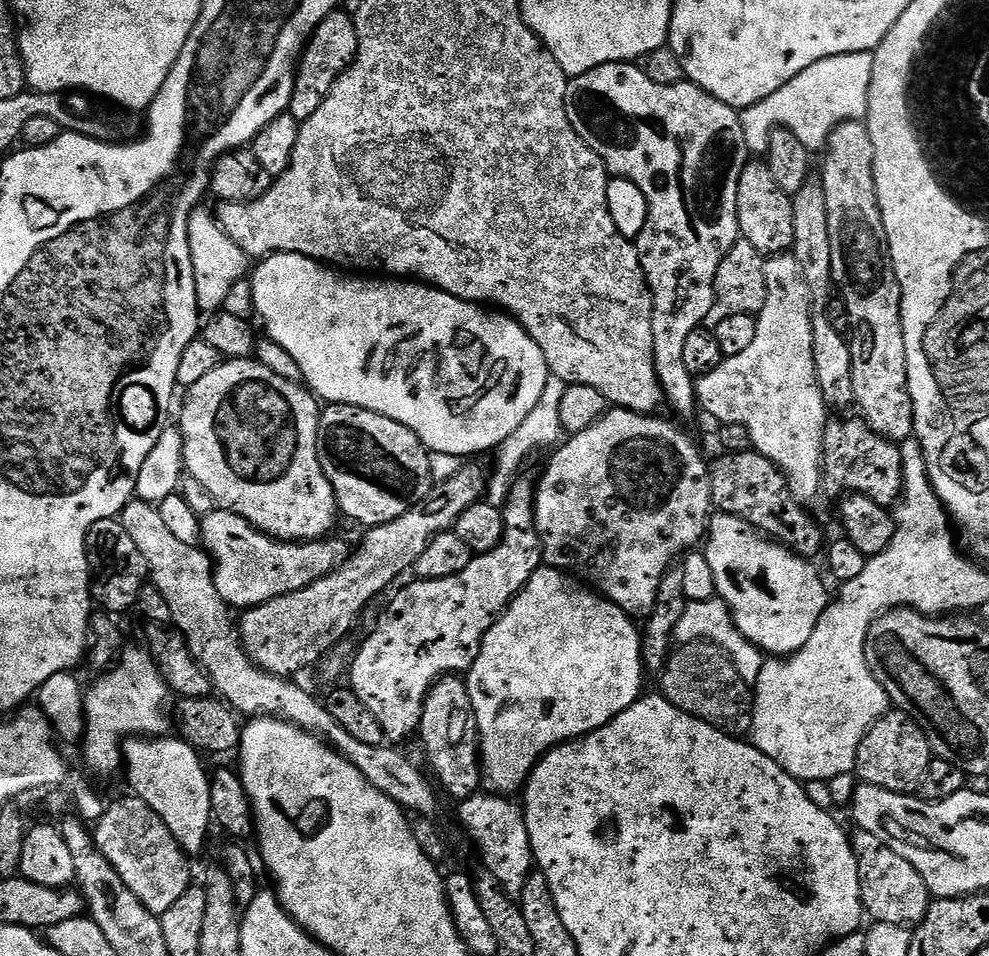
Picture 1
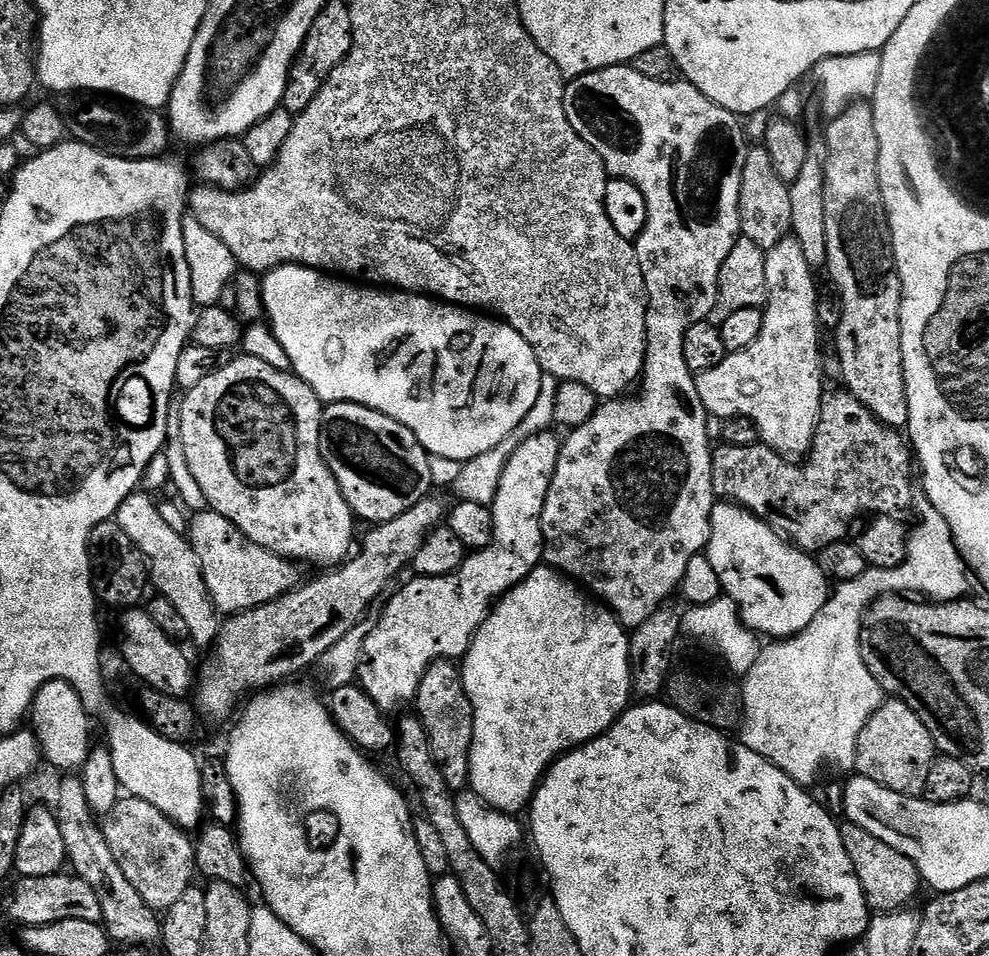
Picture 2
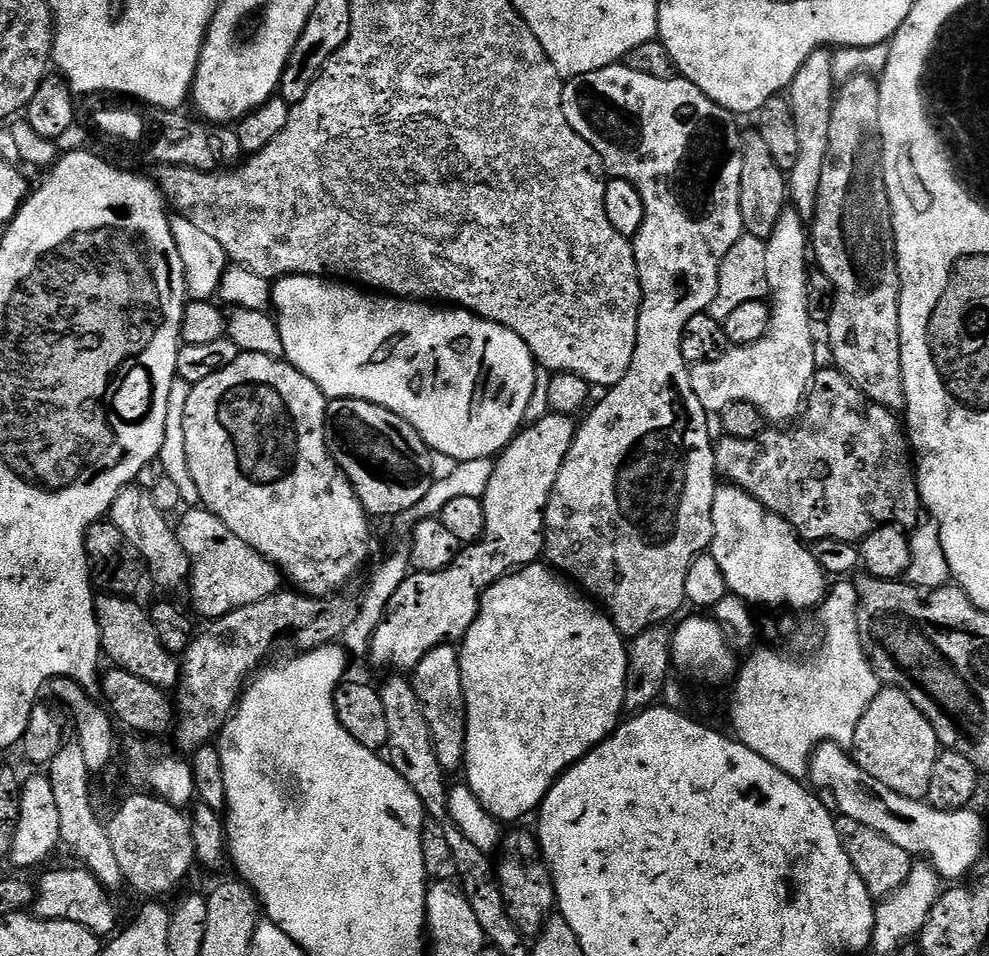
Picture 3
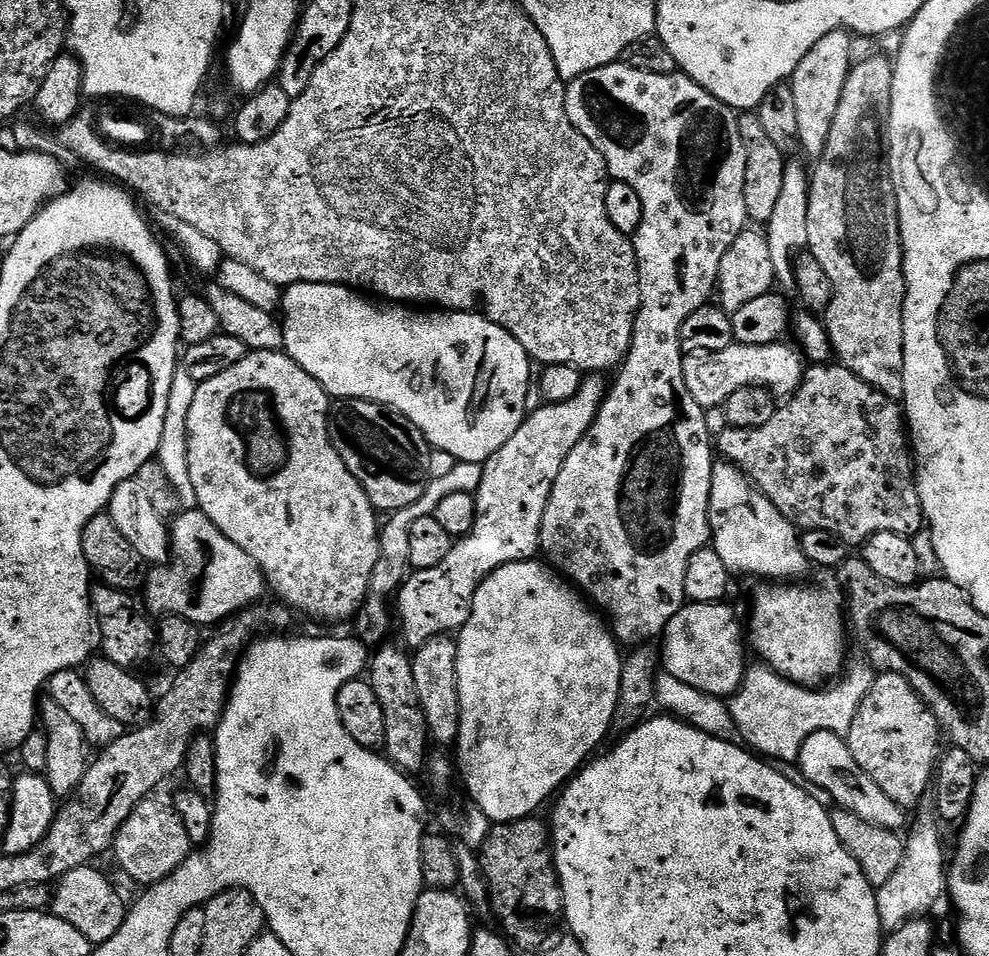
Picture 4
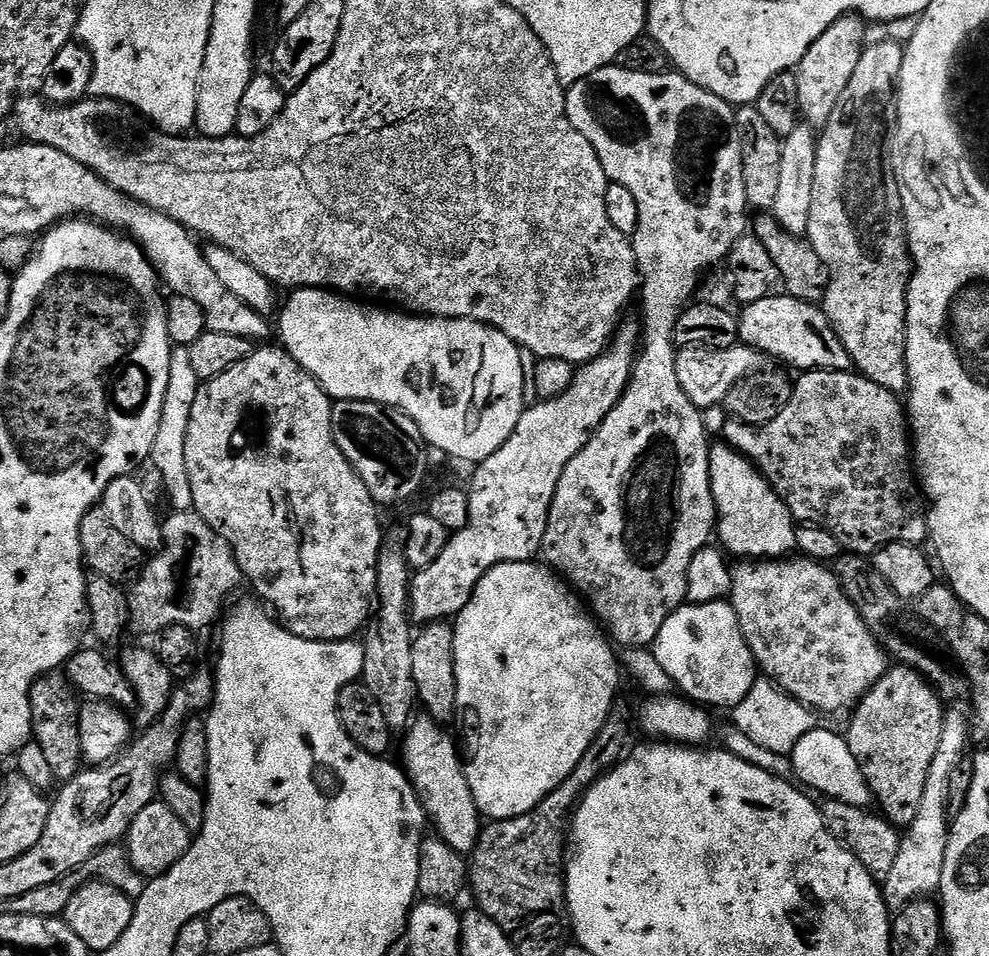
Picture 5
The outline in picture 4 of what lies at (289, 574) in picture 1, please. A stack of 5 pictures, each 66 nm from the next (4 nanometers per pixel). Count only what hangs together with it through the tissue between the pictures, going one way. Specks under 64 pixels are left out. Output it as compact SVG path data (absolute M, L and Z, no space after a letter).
M184 510L179 514L181 516L177 518L176 525L173 523L170 528L170 562L153 567L146 576L147 611L156 618L181 616L201 626L216 626L263 601L260 599L264 592L266 596L266 585L258 562L254 562L254 558L250 558L242 546L234 546L234 542L230 542L230 538L226 538L226 534L222 534L222 530L218 530L218 526L214 526L204 512Z

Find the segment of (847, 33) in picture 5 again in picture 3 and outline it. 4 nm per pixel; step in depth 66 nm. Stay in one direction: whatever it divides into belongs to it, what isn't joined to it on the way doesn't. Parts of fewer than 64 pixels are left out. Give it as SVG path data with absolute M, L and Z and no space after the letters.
M820 48L798 70L790 85L790 99L794 110L794 122L798 122L798 163L787 173L788 199L791 207L805 222L816 215L818 186L822 183L822 166L826 166L826 154L830 150L830 118L834 114L838 77L833 53Z

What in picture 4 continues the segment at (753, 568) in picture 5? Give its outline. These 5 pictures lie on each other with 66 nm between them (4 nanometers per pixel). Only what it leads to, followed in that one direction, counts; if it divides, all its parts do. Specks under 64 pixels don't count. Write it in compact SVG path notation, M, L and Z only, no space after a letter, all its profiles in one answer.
M760 582L752 596L752 621L746 624L746 636L750 648L761 656L763 663L779 676L802 687L819 689L833 678L839 677L844 664L840 660L828 660L832 655L840 656L848 648L846 628L846 608L824 588L811 588L805 582Z

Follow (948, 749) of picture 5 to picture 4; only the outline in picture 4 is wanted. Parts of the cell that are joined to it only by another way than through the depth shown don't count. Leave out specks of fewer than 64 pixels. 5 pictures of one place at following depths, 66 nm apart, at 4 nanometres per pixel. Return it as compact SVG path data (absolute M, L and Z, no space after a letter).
M924 797L918 805L916 822L910 836L905 839L902 865L894 872L888 883L876 891L878 914L885 931L900 928L908 920L919 919L947 891L948 853L944 850L938 826L939 817L935 811L935 801Z

